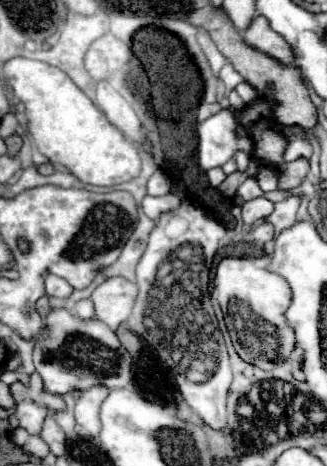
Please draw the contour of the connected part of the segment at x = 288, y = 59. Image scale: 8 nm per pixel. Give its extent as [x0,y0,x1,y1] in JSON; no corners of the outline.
[242,16,292,66]

